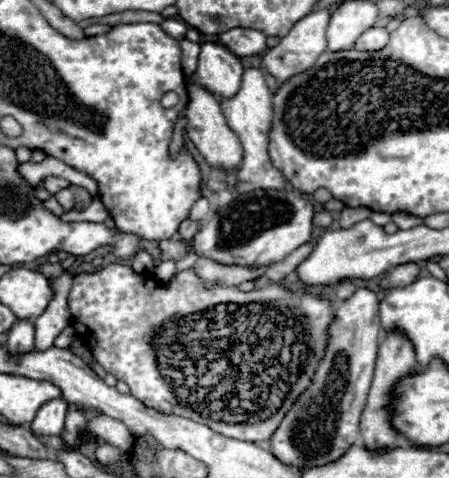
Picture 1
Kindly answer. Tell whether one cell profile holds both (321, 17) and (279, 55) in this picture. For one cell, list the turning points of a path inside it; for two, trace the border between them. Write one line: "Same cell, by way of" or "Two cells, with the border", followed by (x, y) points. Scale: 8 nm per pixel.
Same cell, by way of (302, 36)

